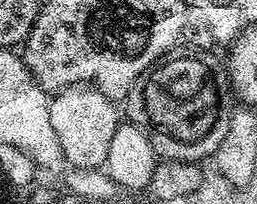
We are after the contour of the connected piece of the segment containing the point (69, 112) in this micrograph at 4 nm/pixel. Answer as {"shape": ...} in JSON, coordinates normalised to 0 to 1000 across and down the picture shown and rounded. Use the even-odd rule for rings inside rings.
{"shape":[[[350,412],[257,422],[226,446],[191,500],[191,588],[206,608],[206,647],[222,647],[245,765],[350,833],[389,828],[424,765],[440,647],[455,647],[471,608],[471,559],[463,539],[463,559],[447,544],[447,520],[436,485]]]}

